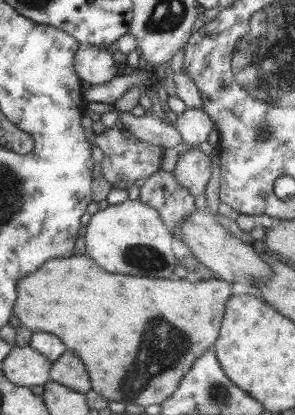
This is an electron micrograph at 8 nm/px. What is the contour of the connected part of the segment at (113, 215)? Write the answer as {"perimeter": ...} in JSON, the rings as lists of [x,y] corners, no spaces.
{"perimeter":[[[126,200],[118,205],[108,205],[104,210],[93,209],[85,225],[85,256],[102,264],[106,272],[134,274],[148,278],[170,278],[174,256],[170,250],[172,235],[156,209],[138,200]]]}

